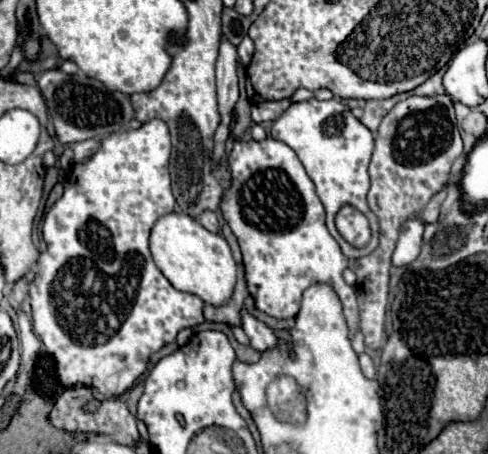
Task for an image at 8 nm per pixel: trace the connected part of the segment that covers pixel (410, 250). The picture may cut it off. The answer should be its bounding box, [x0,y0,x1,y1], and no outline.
[393,217,425,267]

